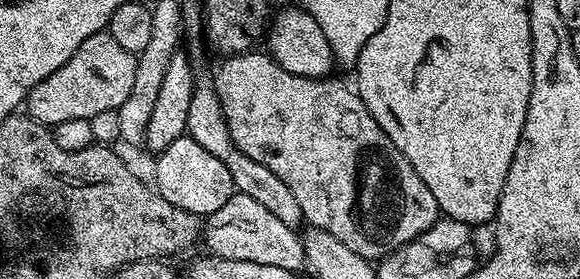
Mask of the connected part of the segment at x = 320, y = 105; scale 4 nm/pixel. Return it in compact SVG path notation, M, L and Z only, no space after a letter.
M257 51L238 52L222 59L225 61L221 69L215 72L219 102L234 146L287 182L287 190L299 201L306 225L335 234L355 254L377 262L383 254L419 238L419 234L439 219L435 194L427 190L427 182L415 174L415 166L387 138L350 85L348 88L334 78L316 80L291 74L273 61L272 56Z

